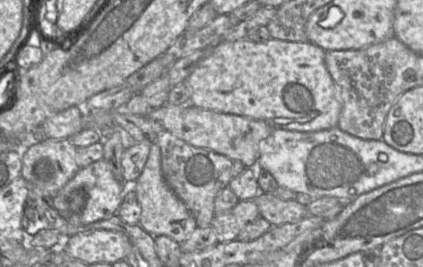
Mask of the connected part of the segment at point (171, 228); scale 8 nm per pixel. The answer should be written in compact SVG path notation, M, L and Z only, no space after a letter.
M155 142L151 145L150 153L141 175L128 188L136 192L142 209L139 225L152 236L165 235L180 244L187 240L198 227L193 215L165 181L161 169L161 150Z

